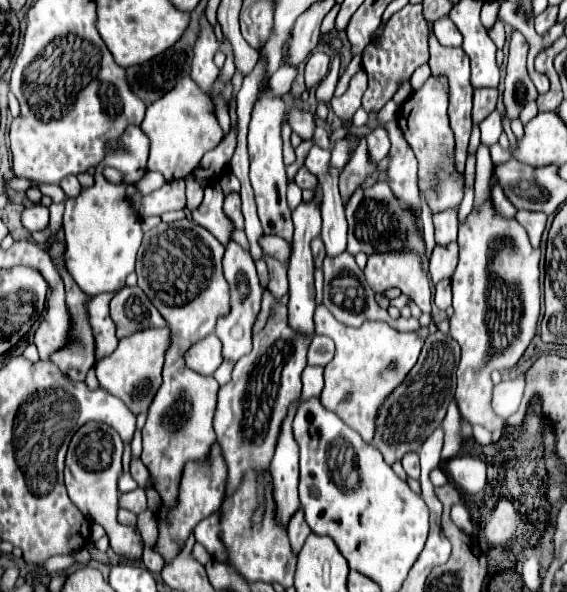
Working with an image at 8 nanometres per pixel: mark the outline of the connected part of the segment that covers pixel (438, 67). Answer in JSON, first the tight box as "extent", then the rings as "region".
{"extent":[428,21,472,173],"region":[[[428,21],[428,29],[430,29],[430,67],[432,73],[444,73],[448,75],[450,81],[450,127],[456,135],[456,169],[462,173],[464,171],[464,161],[466,161],[466,151],[468,151],[468,139],[470,139],[470,129],[472,129],[472,85],[470,85],[470,71],[468,71],[468,55],[464,55],[464,51],[460,47],[444,47],[438,43],[434,31],[432,31],[432,23]]]}

